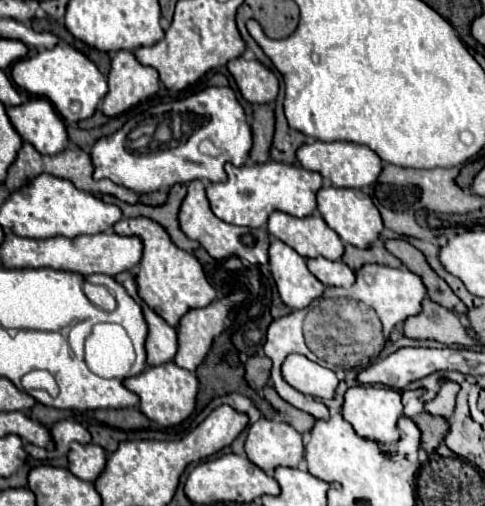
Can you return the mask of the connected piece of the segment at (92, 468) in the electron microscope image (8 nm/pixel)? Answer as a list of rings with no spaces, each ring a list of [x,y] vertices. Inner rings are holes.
[[[74,443],[74,447],[70,447],[68,461],[70,461],[70,471],[78,479],[92,483],[100,477],[100,473],[106,467],[106,453],[100,445],[94,445],[94,443],[88,443],[88,445]]]

